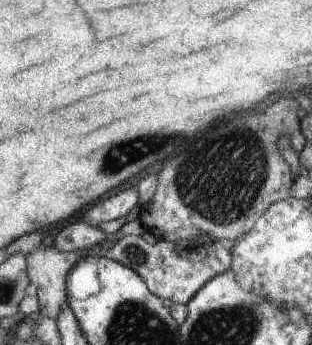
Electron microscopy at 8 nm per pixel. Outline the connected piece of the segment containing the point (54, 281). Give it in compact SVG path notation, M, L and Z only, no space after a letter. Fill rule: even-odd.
M40 245L26 255L29 283L39 299L39 311L56 320L67 298L65 279L68 270L82 257L102 256L103 253L98 245L74 252L59 252Z

